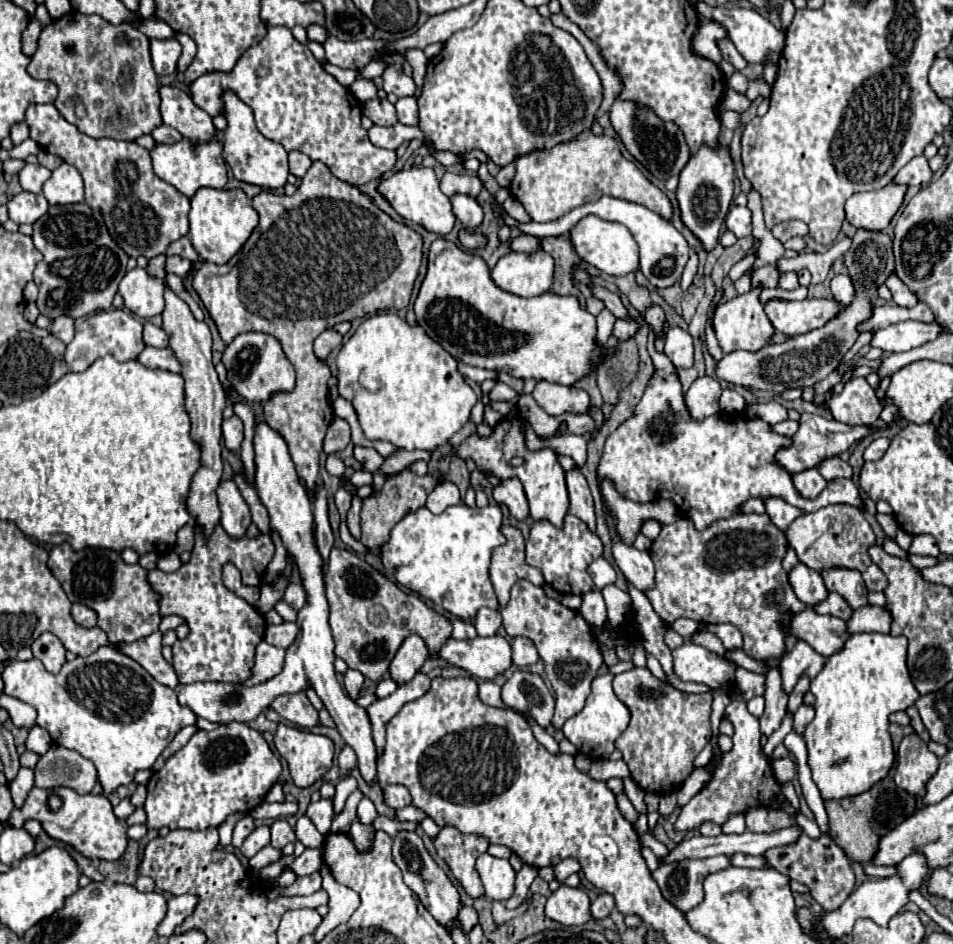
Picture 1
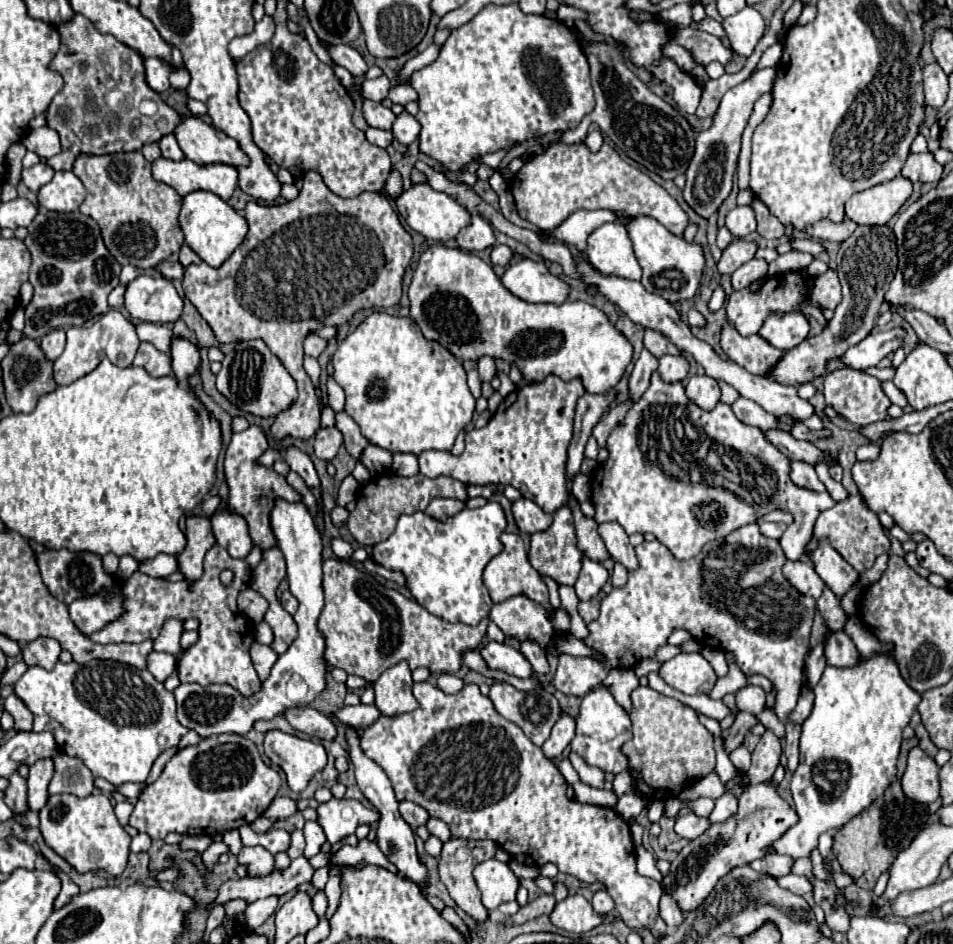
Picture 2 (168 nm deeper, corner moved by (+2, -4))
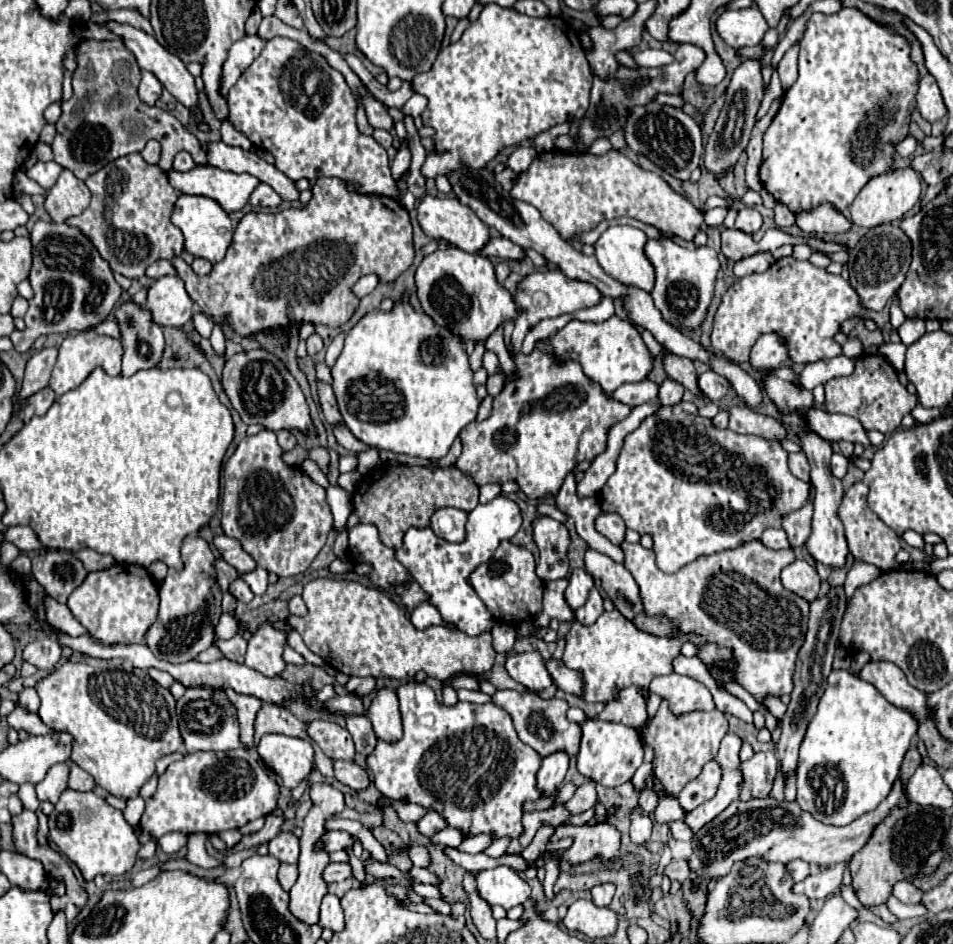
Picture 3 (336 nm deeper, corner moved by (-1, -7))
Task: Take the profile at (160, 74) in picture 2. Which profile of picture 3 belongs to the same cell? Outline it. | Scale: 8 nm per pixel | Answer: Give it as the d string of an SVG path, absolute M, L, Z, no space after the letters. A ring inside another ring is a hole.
M143 71L141 75L143 75L143 79L139 83L139 97L147 105L155 105L157 99L161 97L161 93L163 93L163 85L159 83L159 79L151 71Z

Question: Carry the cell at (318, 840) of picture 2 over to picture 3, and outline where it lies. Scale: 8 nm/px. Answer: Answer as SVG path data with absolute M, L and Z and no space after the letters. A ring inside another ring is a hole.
M327 831L315 843L315 851L339 851L351 847L357 839L345 831Z

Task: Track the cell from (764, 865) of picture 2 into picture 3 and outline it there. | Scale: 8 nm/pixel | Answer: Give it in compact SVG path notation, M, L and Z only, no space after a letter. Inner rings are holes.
M793 859L793 861L789 861L785 867L787 867L789 875L791 875L795 881L803 881L803 879L811 873L811 867L809 867L805 861L801 861L801 859Z

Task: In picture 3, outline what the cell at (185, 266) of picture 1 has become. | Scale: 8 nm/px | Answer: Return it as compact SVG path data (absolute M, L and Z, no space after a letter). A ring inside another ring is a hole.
M155 261L149 269L147 269L147 277L153 277L153 279L159 279L159 277L165 277L165 275L175 275L175 267L171 261Z

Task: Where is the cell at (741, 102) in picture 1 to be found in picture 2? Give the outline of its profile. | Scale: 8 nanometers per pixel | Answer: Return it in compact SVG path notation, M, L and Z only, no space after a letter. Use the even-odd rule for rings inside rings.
M774 68L756 70L748 80L740 82L738 86L730 88L722 102L718 112L712 118L712 126L708 130L702 130L696 138L696 152L686 172L686 186L684 186L684 198L686 202L704 218L710 218L714 210L720 208L720 204L728 198L732 190L732 180L736 172L736 162L740 154L740 138L748 124L748 118L752 114L754 102L764 94L772 92L772 84L776 78Z

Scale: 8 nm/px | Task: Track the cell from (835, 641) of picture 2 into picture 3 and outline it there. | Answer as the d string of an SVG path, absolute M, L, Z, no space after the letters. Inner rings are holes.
M869 661L857 673L859 679L873 683L893 705L909 709L915 713L917 721L927 717L927 695L917 691L907 683L903 671L889 661Z

